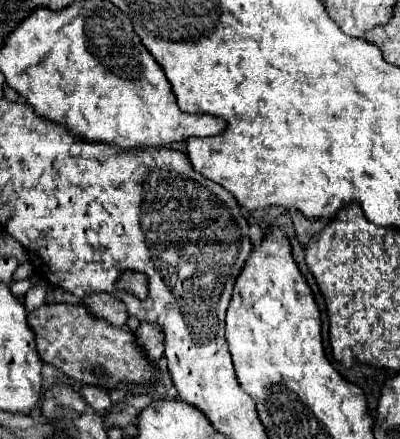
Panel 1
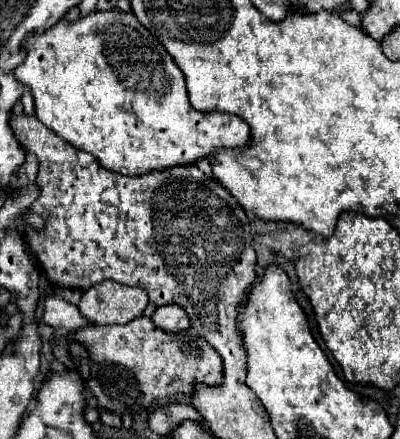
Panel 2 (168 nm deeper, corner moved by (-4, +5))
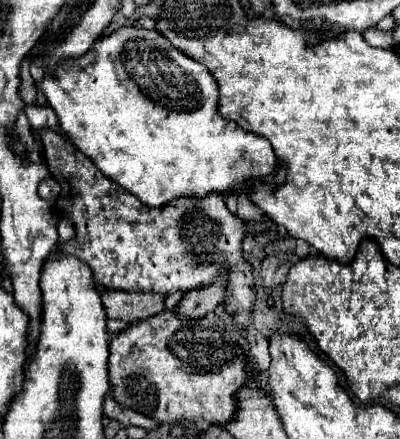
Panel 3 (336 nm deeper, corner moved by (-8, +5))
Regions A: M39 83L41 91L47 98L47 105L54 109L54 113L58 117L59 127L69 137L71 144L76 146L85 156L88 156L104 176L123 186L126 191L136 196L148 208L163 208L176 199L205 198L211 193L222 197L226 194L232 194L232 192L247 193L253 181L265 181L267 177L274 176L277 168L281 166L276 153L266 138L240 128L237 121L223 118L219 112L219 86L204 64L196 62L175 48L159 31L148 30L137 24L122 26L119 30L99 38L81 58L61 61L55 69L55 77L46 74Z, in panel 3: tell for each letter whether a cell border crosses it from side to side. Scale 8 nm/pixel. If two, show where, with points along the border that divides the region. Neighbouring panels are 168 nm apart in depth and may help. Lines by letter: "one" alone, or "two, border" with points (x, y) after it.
A: one

